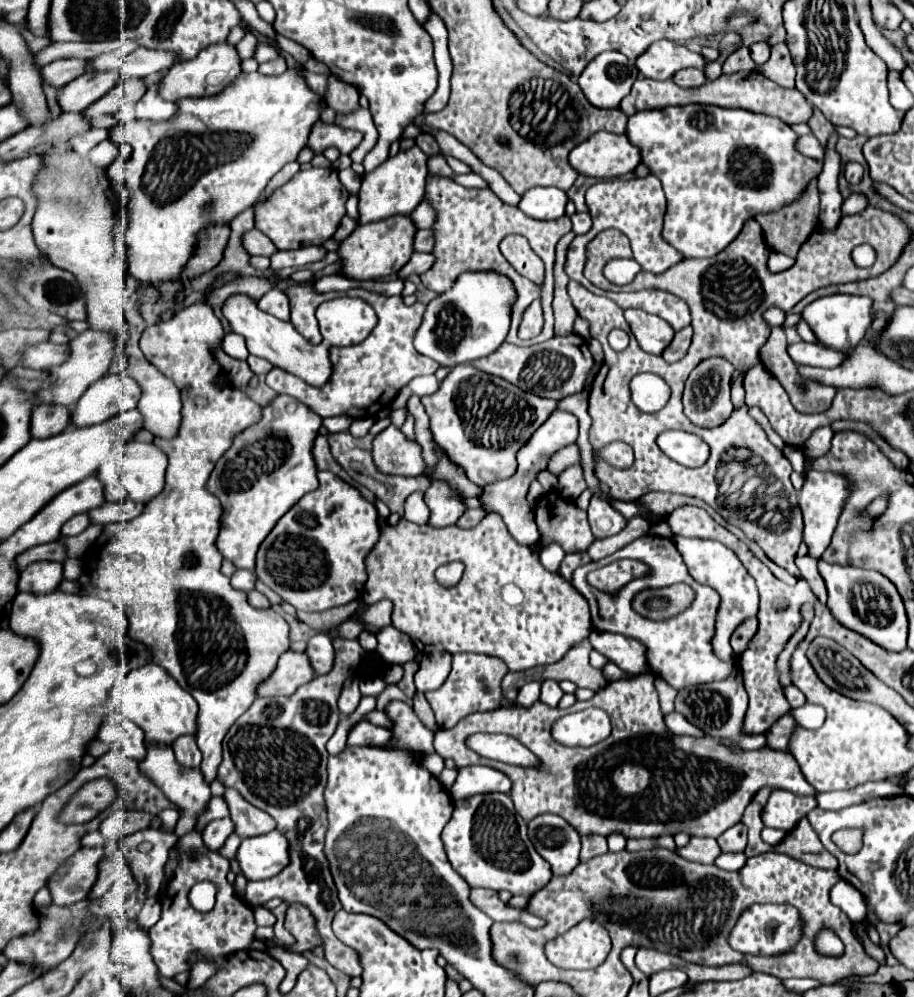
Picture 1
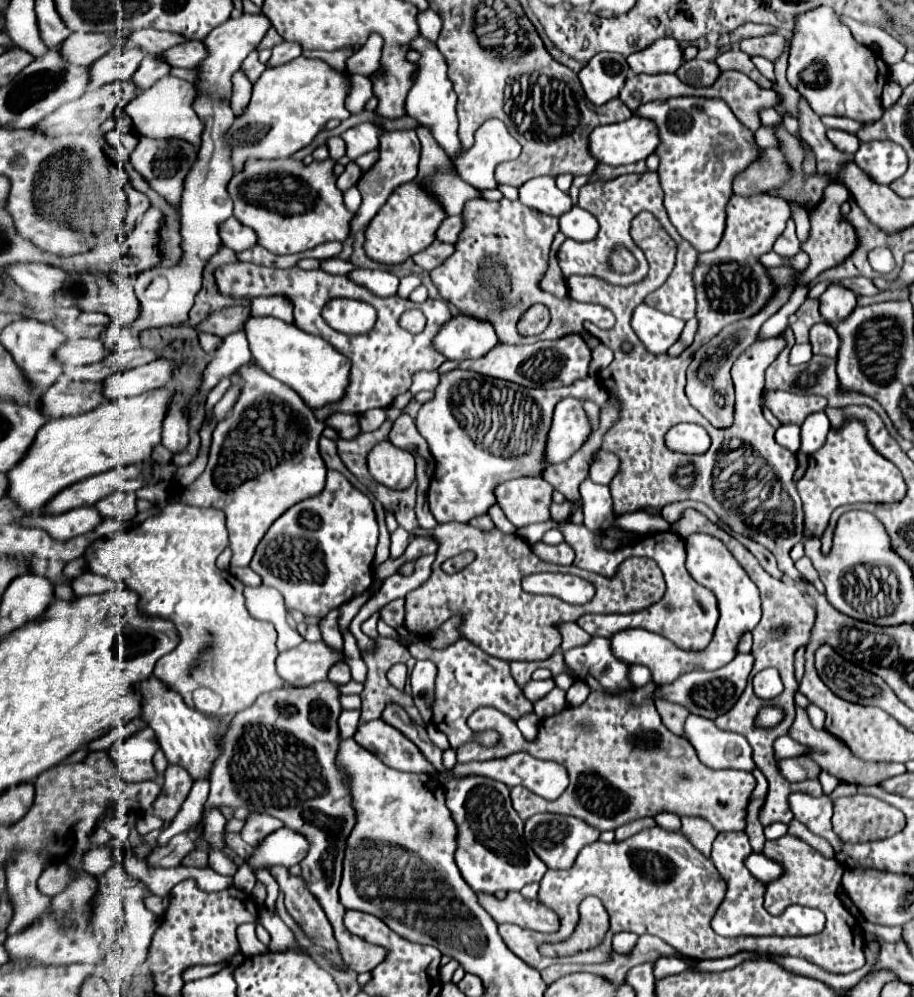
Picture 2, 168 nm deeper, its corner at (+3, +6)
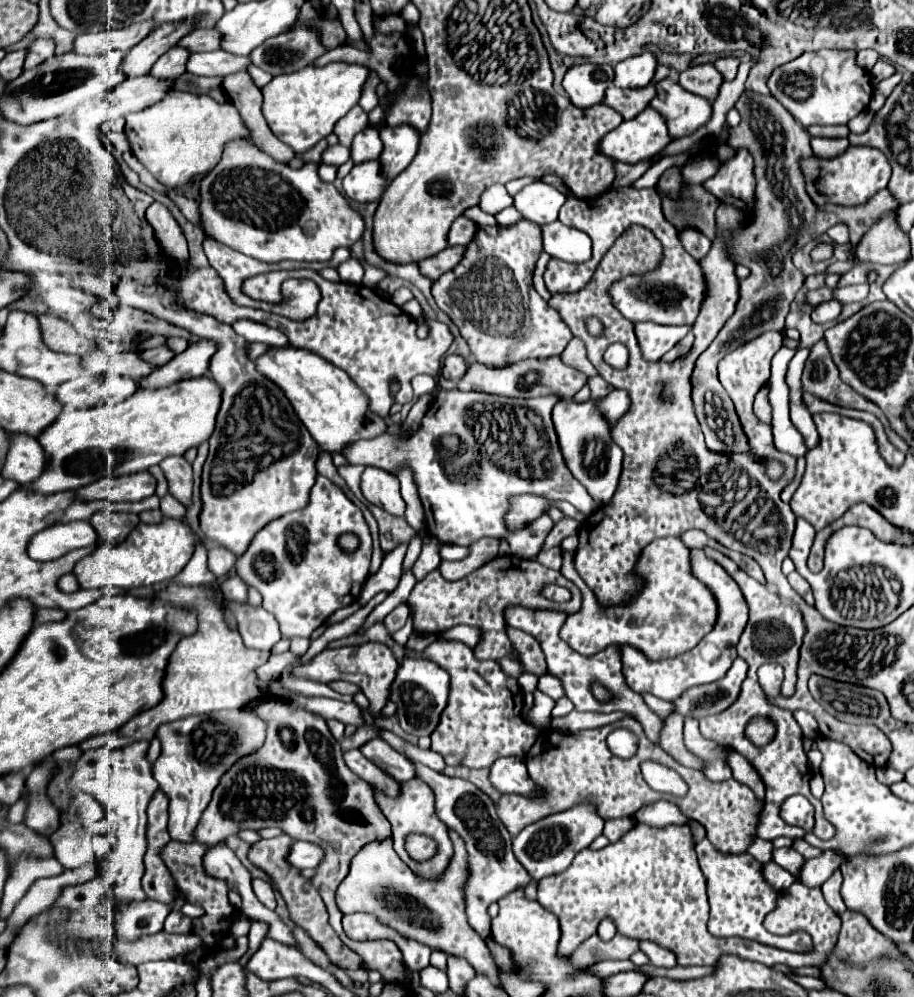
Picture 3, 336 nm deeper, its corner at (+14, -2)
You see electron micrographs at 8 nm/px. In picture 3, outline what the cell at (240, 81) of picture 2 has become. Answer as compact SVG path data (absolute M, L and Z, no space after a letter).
M232 142L226 146L222 160L196 182L200 224L206 236L226 244L228 248L250 256L260 262L304 260L304 262L328 262L338 246L352 246L364 234L364 218L354 210L346 196L342 196L334 184L326 184L318 176L318 164L308 162L294 170L284 162L276 162L266 152L250 146L248 142Z

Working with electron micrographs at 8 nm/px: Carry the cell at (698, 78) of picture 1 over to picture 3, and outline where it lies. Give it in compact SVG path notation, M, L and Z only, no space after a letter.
M702 64L702 66L692 66L684 70L678 76L678 82L684 90L702 96L708 102L714 102L722 84L722 74L714 68L714 64Z

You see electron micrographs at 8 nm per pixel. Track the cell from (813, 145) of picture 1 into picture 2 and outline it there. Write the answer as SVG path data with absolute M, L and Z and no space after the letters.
M761 126L761 130L755 132L755 140L761 148L779 148L779 140L777 140L777 132L773 132L771 126Z

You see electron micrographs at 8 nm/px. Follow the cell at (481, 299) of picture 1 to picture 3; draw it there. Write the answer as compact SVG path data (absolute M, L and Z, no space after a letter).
M448 356L446 358L446 362L444 362L444 368L442 368L442 376L446 378L446 380L454 380L454 382L458 382L462 376L464 376L464 372L466 372L466 364L464 364L464 360L460 358L460 356Z

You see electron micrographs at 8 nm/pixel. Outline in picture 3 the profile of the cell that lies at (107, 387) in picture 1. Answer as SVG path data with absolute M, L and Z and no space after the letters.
M194 340L182 354L174 356L168 364L160 366L150 378L140 378L140 388L162 388L172 382L186 378L198 378L208 374L210 358L216 352L216 342L212 340Z

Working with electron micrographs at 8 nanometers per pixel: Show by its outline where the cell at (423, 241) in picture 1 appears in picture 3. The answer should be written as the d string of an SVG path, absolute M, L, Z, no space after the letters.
M466 216L458 218L454 222L454 226L450 228L450 246L456 246L456 244L470 244L474 240L474 234L478 232L478 224Z

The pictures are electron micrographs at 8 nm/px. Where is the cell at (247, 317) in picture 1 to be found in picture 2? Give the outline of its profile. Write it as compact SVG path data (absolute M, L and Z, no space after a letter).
M247 318L243 330L249 340L253 360L273 378L291 386L311 408L319 408L329 402L341 400L345 384L349 384L351 362L337 352L329 342L317 336L309 336L295 324L287 324L279 318Z

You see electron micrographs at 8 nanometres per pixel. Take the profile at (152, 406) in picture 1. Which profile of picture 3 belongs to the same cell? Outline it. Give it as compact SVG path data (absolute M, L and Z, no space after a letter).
M166 458L166 462L160 464L166 480L168 480L168 492L182 504L190 506L192 502L192 466L184 458Z

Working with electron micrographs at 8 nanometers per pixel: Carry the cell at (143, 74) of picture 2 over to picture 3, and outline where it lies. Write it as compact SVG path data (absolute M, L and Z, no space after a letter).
M176 46L172 50L168 50L150 70L150 74L158 76L158 78L178 78L186 72L186 62L190 58L190 50Z

